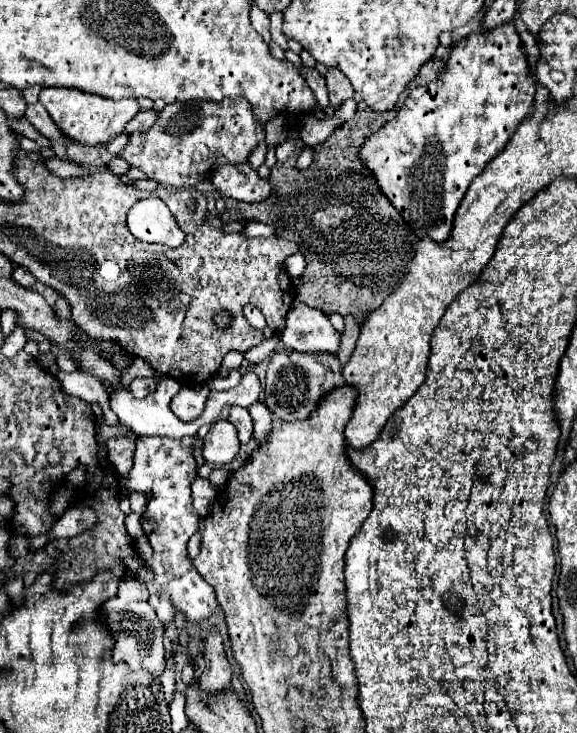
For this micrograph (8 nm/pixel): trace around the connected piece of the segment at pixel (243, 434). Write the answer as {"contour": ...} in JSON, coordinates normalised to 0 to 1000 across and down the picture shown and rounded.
{"contour":[[[400,554],[397,576],[411,584],[418,606],[428,606],[435,600],[435,592],[438,592],[438,573],[432,568],[432,559],[421,554]]]}

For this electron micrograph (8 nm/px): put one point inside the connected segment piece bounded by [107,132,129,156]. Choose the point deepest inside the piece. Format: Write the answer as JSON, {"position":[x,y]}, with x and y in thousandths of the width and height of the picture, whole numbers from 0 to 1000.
{"position":[206,194]}

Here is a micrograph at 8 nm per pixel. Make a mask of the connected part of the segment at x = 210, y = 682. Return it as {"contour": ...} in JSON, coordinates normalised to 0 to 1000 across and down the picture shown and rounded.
{"contour":[[[369,859],[359,868],[359,881],[355,881],[352,898],[355,898],[359,911],[345,925],[345,939],[362,947],[380,947],[393,939],[400,939],[400,911],[390,898],[386,876],[383,876],[383,868],[376,859]]]}

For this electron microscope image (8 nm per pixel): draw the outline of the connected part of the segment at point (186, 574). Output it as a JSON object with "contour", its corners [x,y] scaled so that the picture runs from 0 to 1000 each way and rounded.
{"contour":[[[241,595],[234,614],[234,633],[217,655],[220,666],[255,666],[258,685],[244,704],[248,726],[258,734],[265,748],[265,759],[251,767],[265,791],[255,797],[258,824],[269,829],[276,849],[286,854],[303,846],[303,832],[321,838],[324,849],[341,851],[345,846],[359,846],[373,829],[376,816],[369,802],[345,786],[328,756],[324,737],[341,723],[341,698],[331,690],[331,658],[341,652],[341,633],[331,619],[331,611],[345,606],[345,595],[331,595],[324,600],[300,600],[279,595]]]}

